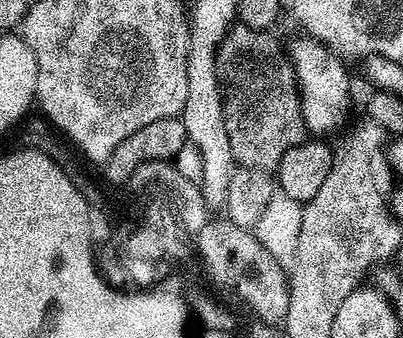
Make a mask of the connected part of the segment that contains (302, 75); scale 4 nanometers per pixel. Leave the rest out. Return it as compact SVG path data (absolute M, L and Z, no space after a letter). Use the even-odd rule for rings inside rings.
M312 39L297 40L287 51L301 89L301 109L306 133L317 138L329 138L345 124L349 116L349 76L341 66L342 57L326 45ZM341 59L341 60L340 60Z

